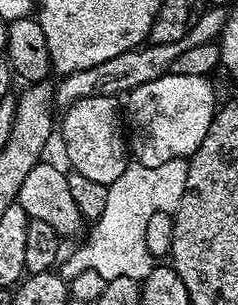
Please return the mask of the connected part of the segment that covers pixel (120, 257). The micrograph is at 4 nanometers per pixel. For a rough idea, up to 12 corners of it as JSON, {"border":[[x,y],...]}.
{"border":[[133,162],[109,185],[103,214],[73,256],[76,271],[144,282],[144,242],[176,213],[184,179]]}

